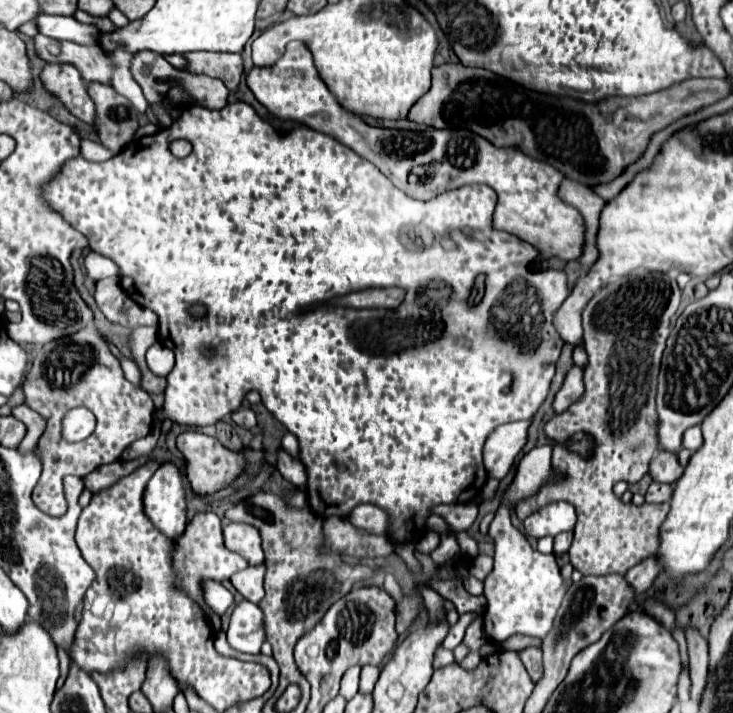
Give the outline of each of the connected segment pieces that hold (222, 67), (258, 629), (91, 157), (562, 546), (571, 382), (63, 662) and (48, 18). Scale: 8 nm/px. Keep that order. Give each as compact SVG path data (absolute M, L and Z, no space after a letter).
M190 52L186 54L188 58L188 72L194 72L194 74L202 74L206 72L206 76L210 78L220 78L228 90L234 90L240 82L240 76L242 76L242 56L240 54L222 54L222 52Z
M248 600L238 602L230 616L230 628L226 636L228 636L228 644L234 650L246 654L258 654L266 638L262 626L262 610Z
M82 138L80 140L80 148L82 148L82 156L88 160L88 162L104 162L104 160L110 160L114 154L104 148L100 142L92 142L92 140L86 140Z
M562 532L554 538L554 554L562 554L562 552L568 552L572 544L572 532Z
M572 366L566 376L564 376L564 382L558 390L558 394L554 396L554 402L552 402L552 410L558 414L562 414L564 410L568 410L570 402L576 402L580 396L582 396L582 388L584 388L584 382L582 382L582 368L578 366Z
M58 648L58 656L60 656L60 678L56 684L56 690L58 690L58 688L62 687L62 684L64 684L70 668L70 658L68 658L66 650Z
M38 14L34 18L38 32L46 34L56 40L72 40L80 44L98 44L100 30L92 24L80 24L72 16L52 16L52 14Z

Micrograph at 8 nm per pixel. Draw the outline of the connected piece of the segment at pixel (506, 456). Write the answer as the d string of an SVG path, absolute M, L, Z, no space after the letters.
M530 420L498 426L484 446L484 466L492 478L504 478L514 464L516 454L526 444L526 430Z

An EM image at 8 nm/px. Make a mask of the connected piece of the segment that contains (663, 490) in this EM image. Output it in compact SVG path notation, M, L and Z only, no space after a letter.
M652 482L646 492L646 502L652 504L668 502L670 498L672 498L672 484L664 484L664 482Z

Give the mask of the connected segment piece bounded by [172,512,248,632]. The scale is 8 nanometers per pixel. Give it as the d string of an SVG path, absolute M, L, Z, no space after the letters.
M198 512L186 524L186 534L180 534L178 538L174 538L172 566L174 566L174 572L176 572L176 586L200 606L200 610L206 616L206 622L210 622L210 626L214 626L214 632L218 632L220 630L220 618L218 618L218 614L210 612L210 608L204 604L202 582L204 580L216 580L216 582L228 580L234 572L244 570L248 566L248 562L240 554L230 552L224 546L220 518L214 512Z

